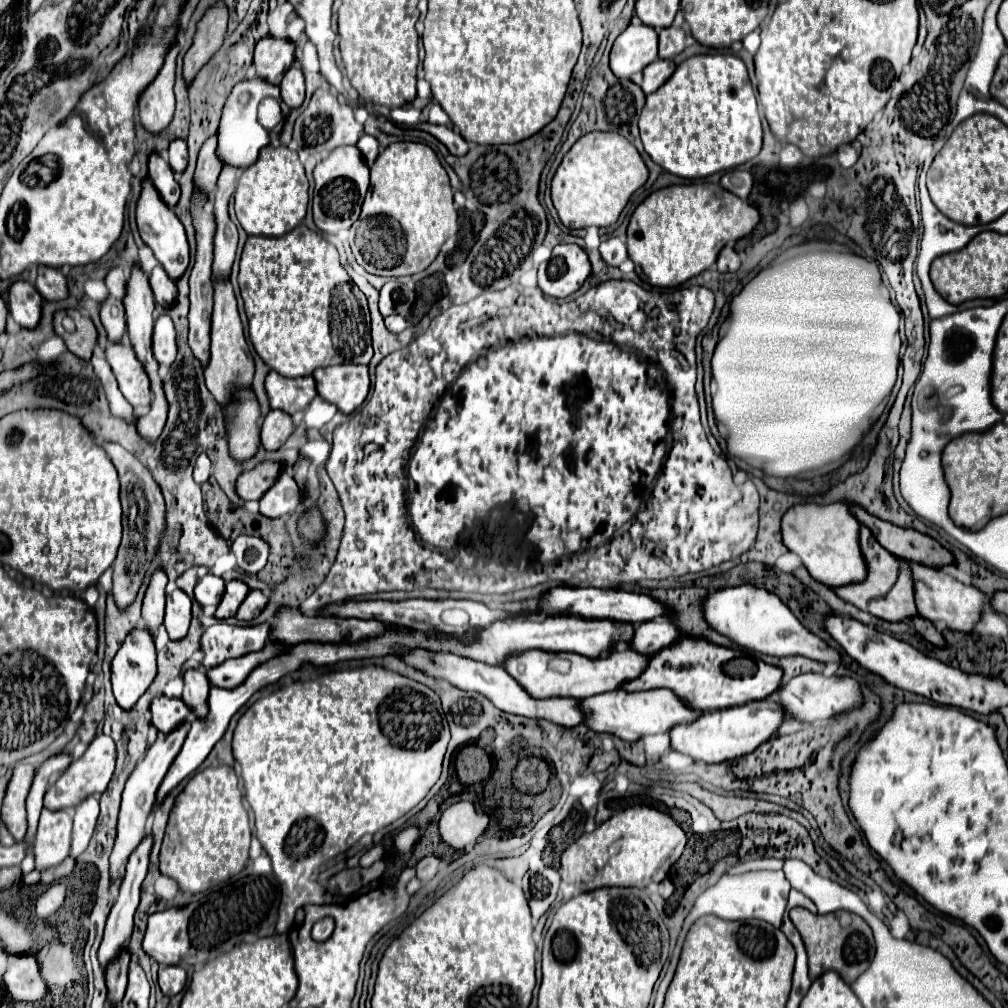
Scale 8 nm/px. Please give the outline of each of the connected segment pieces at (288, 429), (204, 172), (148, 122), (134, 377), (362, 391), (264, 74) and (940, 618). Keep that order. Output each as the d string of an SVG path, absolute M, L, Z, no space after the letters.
M270 410L268 416L264 418L262 432L260 432L262 446L266 450L278 450L288 440L288 436L292 434L292 430L294 430L292 418L286 412Z
M212 134L200 148L198 152L198 166L196 166L196 178L200 180L200 184L204 184L204 188L208 188L208 192L212 192L216 188L216 180L218 174L222 170L222 160L216 154L218 148L218 134Z
M180 34L176 36L176 42L172 42L172 46L166 50L166 56L164 56L164 64L160 68L160 72L156 74L156 78L146 86L146 90L140 94L138 98L138 118L140 118L140 124L148 130L148 132L160 132L164 128L168 128L170 120L172 120L172 110L174 110L174 76L176 76L176 56L178 56L178 38Z
M128 334L122 336L122 342L108 344L104 352L124 398L134 408L142 408L142 410L148 408L152 402L150 380L142 362L136 358L136 352L128 340Z
M360 364L318 368L312 376L316 380L318 396L338 406L338 410L344 414L352 414L366 400L370 390L368 366Z
M264 36L258 40L254 50L254 66L256 76L270 80L272 84L280 84L284 72L294 62L294 44L284 38Z
M912 564L914 584L916 584L916 606L922 618L930 622L944 622L948 630L976 634L976 624L982 620L984 606L990 602L990 596L980 592L974 586L962 584L960 580L944 574L942 570L924 568L922 564Z

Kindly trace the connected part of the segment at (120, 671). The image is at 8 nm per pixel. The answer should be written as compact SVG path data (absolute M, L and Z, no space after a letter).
M136 628L122 644L112 660L112 688L116 704L122 710L132 710L138 698L148 690L156 676L154 638Z

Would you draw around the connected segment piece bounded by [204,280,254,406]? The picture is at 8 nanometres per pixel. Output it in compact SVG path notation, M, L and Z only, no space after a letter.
M218 280L214 284L214 312L210 322L210 362L204 370L206 386L214 394L220 406L228 402L228 394L236 384L252 384L254 376L254 360L248 352L248 344L244 340L242 322L236 308L236 296L230 280Z

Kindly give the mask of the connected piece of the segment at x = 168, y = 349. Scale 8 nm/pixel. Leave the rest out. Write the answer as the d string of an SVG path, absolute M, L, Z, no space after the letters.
M162 314L154 322L154 334L152 334L152 352L154 358L160 364L172 364L176 358L176 332L172 318L168 314Z

